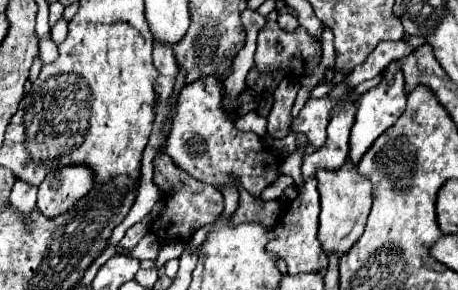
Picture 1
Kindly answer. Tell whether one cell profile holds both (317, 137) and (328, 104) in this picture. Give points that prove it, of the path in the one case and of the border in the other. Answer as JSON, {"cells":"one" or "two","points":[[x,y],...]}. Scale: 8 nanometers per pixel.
{"cells":"one","points":[[310,121]]}

